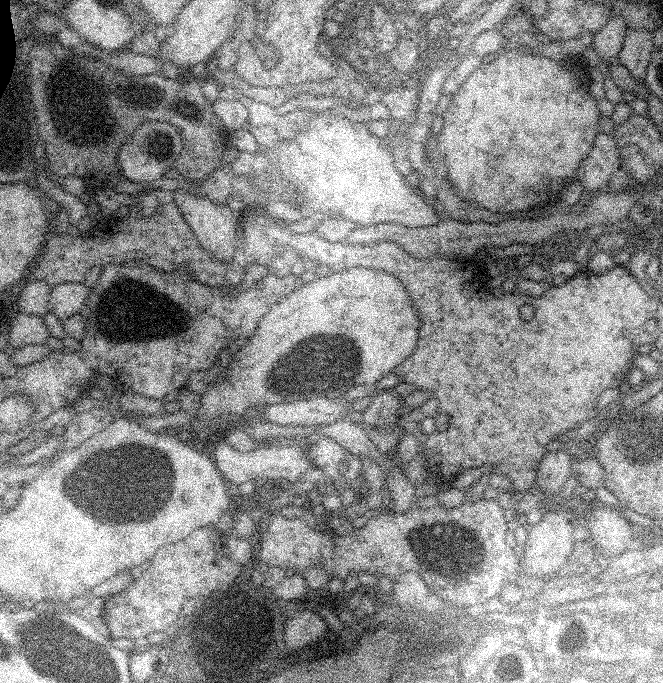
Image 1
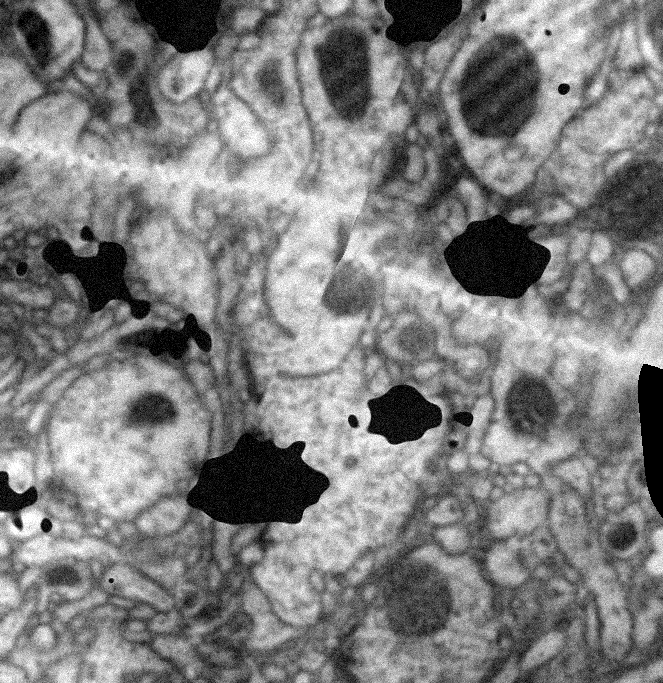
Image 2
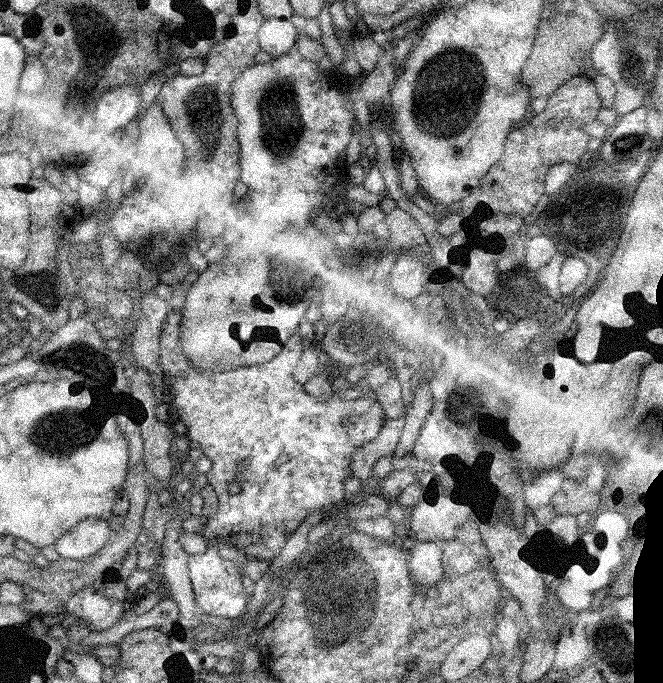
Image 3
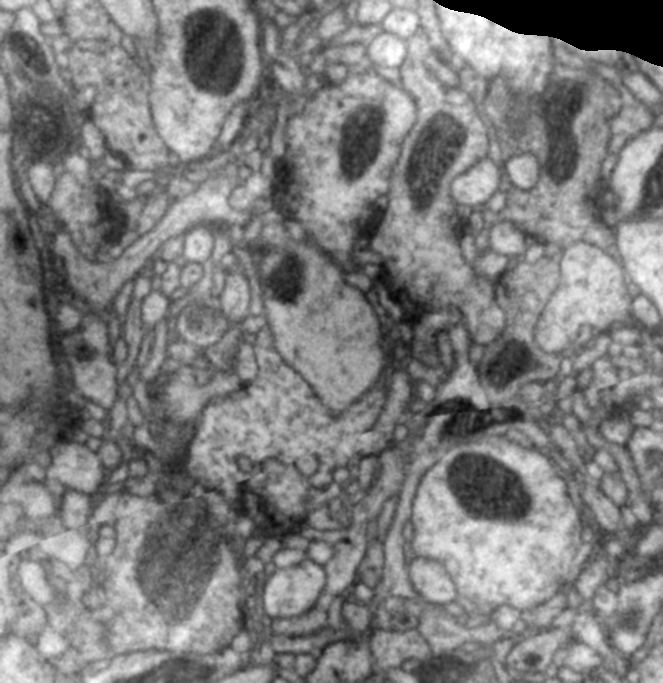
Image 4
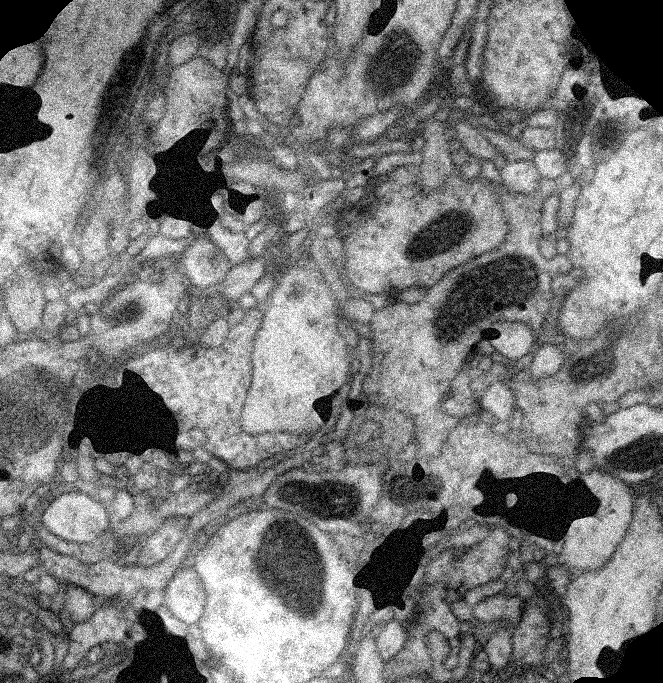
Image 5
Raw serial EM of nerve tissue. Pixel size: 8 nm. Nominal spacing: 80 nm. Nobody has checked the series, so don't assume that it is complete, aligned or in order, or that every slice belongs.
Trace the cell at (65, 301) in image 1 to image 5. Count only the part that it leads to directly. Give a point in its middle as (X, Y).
(520, 177)

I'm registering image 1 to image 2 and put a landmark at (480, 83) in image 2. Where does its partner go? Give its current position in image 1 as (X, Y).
(119, 463)

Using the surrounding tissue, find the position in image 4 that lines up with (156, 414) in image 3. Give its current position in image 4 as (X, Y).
(403, 438)

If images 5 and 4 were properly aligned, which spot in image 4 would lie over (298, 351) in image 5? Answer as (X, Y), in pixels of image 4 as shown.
(324, 332)

